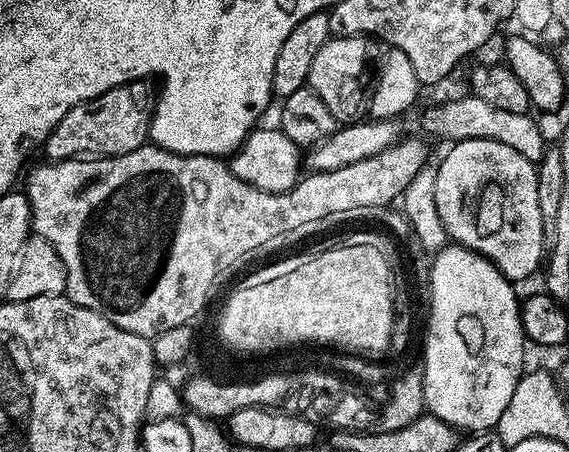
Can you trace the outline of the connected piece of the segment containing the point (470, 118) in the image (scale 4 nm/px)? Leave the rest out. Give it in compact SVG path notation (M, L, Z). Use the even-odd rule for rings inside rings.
M465 93L462 99L453 99L450 103L441 103L438 107L429 107L421 119L421 127L426 131L426 136L434 135L437 139L460 141L462 139L490 139L499 141L503 145L511 145L527 161L533 164L541 162L547 150L545 135L541 132L539 124L533 120L532 114L510 113L504 109L495 109L495 105L487 105L487 101L478 95ZM429 134L429 135L428 135Z

